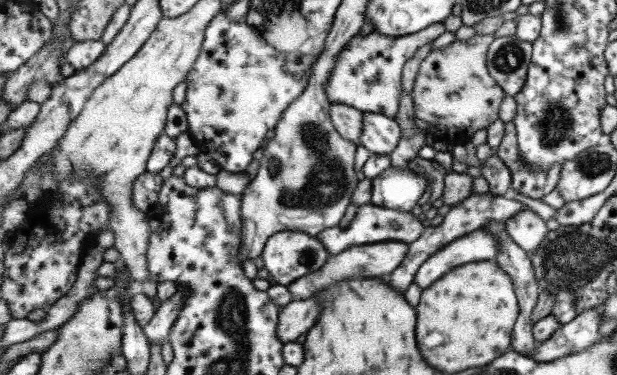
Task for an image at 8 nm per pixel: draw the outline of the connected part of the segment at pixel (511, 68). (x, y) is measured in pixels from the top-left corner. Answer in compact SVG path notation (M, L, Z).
M516 34L498 37L488 51L489 73L501 85L507 96L516 97L527 81L534 43L521 41Z

